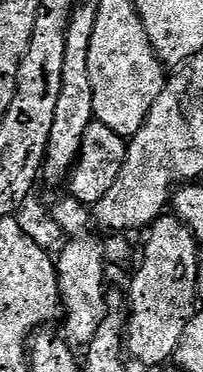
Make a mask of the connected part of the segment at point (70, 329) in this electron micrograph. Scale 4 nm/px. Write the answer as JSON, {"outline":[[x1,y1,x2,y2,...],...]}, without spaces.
{"outline":[[71,238,70,244,56,255,58,287,62,290,62,309,64,320,66,319,64,334,78,349,85,348,92,341,100,321,104,321,106,316,106,251,98,239,96,241,88,238]]}

